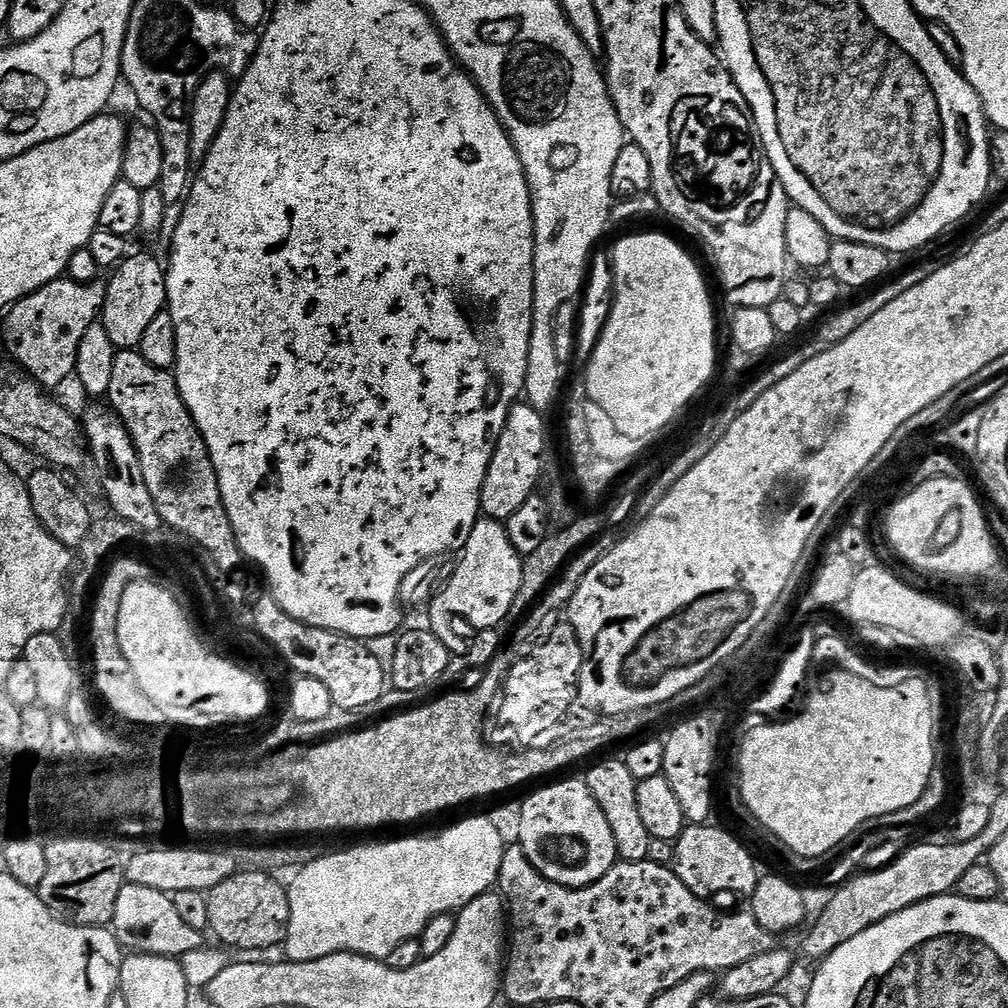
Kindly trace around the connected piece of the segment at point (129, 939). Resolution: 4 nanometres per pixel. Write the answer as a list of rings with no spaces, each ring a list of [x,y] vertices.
[[[125,883],[121,888],[116,900],[112,930],[125,949],[135,953],[150,953],[152,956],[181,958],[188,952],[205,947],[206,944],[205,933],[186,926],[186,922],[179,917],[169,893],[129,883]]]

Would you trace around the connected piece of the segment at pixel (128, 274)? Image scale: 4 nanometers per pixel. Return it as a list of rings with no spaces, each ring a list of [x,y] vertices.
[[[129,254],[121,264],[116,265],[111,276],[112,281],[107,281],[104,294],[102,313],[104,329],[106,334],[110,334],[110,342],[114,342],[116,349],[139,349],[146,326],[160,312],[165,311],[168,302],[168,291],[166,290],[168,278],[165,265],[161,261],[159,264],[152,256]]]

